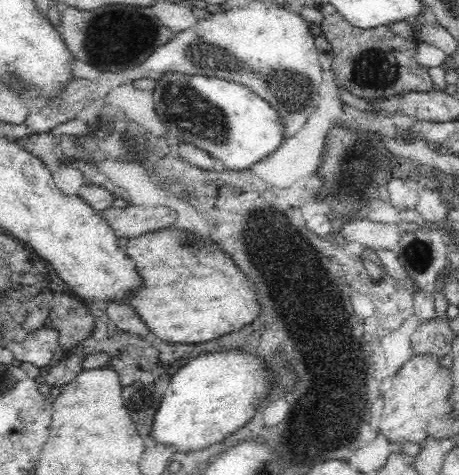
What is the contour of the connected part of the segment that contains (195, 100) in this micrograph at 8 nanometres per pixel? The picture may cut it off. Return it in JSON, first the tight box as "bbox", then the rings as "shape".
{"bbox":[152,73,282,170],"shape":[[[168,73],[154,82],[152,98],[162,128],[182,142],[189,142],[205,150],[212,158],[222,161],[230,170],[250,168],[254,162],[271,154],[282,145],[282,125],[270,103],[254,94],[247,86],[204,75]]]}

